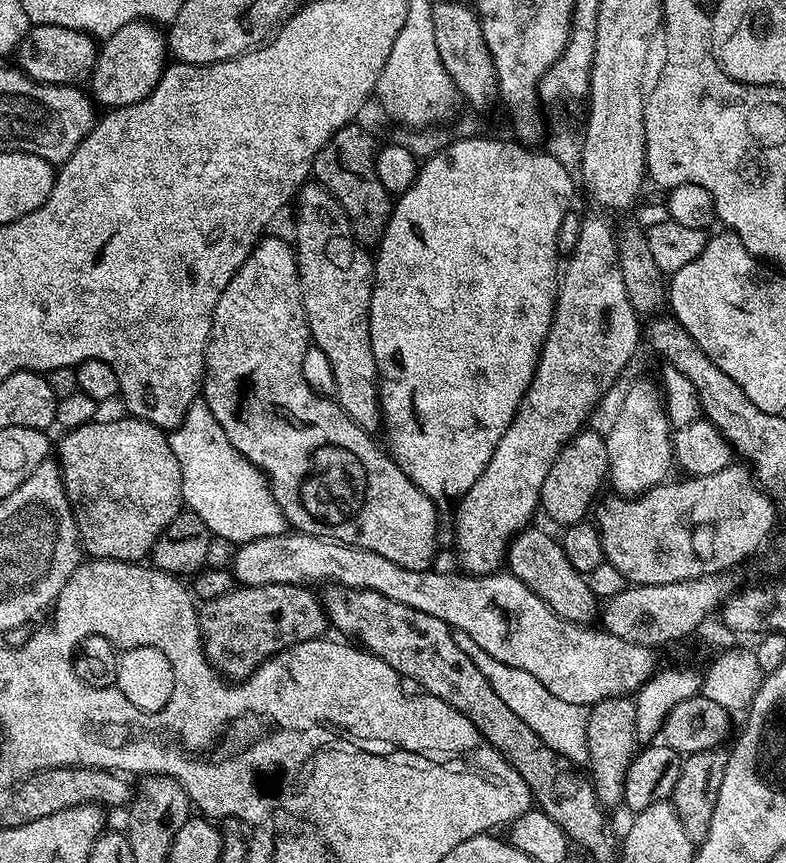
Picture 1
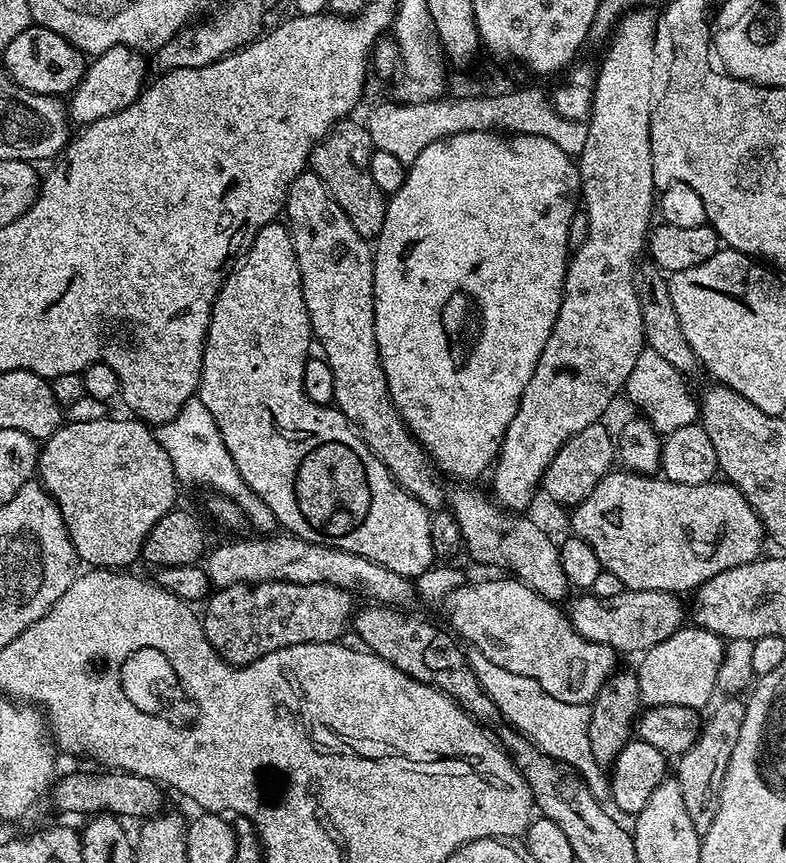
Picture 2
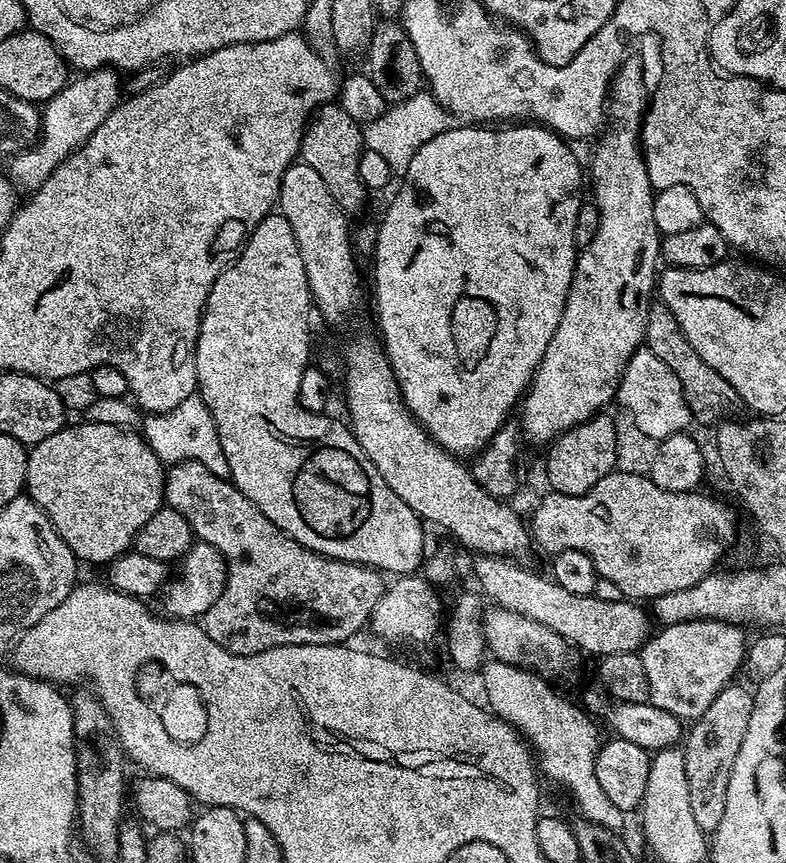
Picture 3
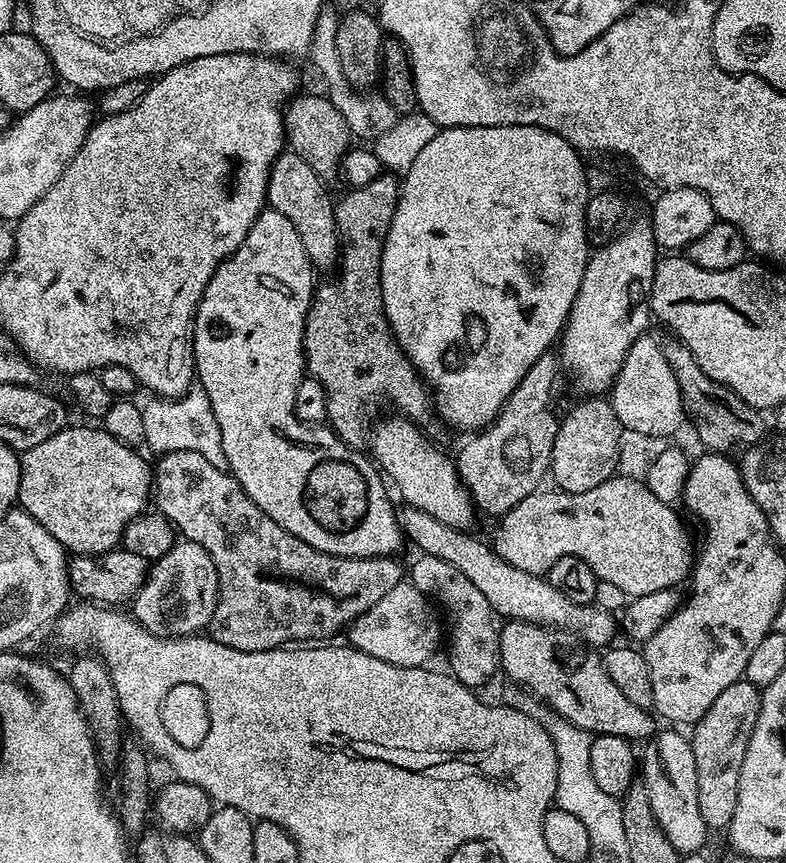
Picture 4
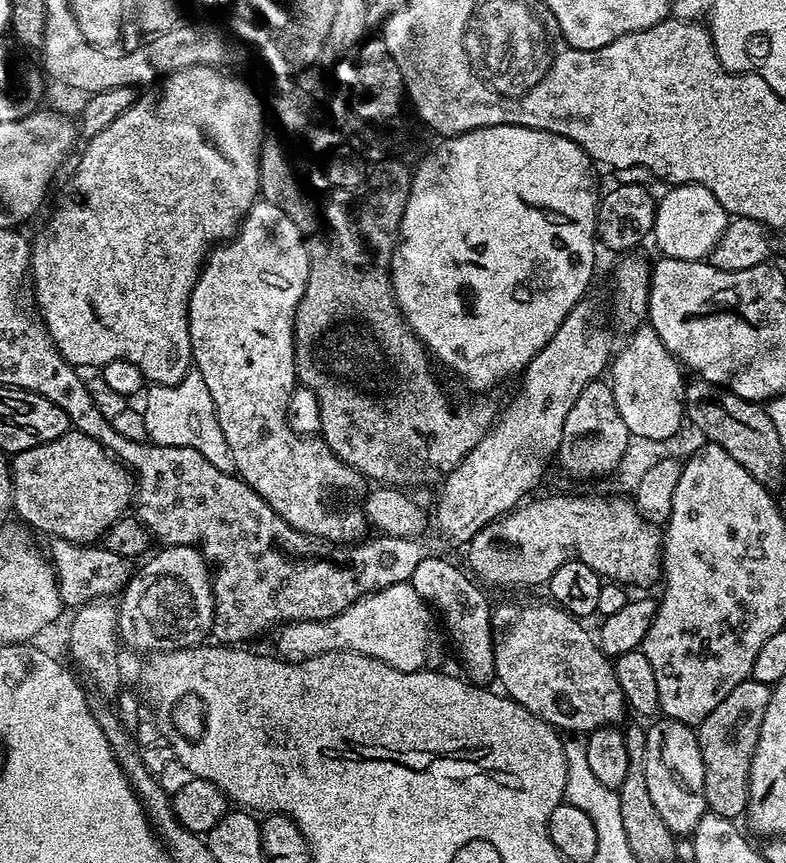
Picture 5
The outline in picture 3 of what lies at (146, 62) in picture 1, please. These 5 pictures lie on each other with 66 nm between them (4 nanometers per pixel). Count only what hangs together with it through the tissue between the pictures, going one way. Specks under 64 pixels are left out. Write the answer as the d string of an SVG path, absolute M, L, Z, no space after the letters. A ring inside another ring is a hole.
M111 67L94 69L77 75L75 79L54 98L50 98L42 108L40 134L31 148L25 148L11 157L12 165L6 168L7 175L17 189L35 190L50 178L50 174L71 152L76 151L110 118L112 111L122 99L122 76ZM76 77L77 80L76 80ZM121 77L121 80L120 80ZM121 92L121 93L120 93Z

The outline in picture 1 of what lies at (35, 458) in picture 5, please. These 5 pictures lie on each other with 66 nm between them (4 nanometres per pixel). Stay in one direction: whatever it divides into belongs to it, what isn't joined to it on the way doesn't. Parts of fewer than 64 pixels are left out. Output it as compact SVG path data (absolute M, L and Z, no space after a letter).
M125 415L125 420L102 420L69 428L60 440L60 477L64 480L66 498L76 519L83 551L97 560L140 562L151 553L154 542L182 511L182 470L174 450L170 450L169 433L145 420Z

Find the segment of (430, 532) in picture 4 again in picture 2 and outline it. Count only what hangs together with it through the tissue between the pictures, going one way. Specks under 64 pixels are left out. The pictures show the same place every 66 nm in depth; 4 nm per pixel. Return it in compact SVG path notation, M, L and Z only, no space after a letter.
M627 590L614 594L614 598L598 598L591 594L580 594L572 604L572 609L567 609L566 615L572 625L582 634L582 638L590 638L590 642L608 644L615 648L617 653L636 652L643 654L649 648L658 646L658 642L666 642L670 634L674 634L685 623L686 604L681 597L674 592L659 592L658 590L638 590L629 592Z

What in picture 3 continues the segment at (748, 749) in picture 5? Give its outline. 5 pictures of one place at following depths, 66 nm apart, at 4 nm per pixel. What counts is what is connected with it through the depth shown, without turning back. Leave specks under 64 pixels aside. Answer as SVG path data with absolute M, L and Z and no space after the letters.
M733 682L720 691L714 702L710 702L706 714L691 721L689 732L687 729L682 751L686 778L690 782L690 807L698 826L702 826L706 834L716 832L718 822L722 822L722 814L726 811L726 788L730 786L730 770L734 770L734 758L738 758L738 746L742 746L742 738L746 738L746 726L750 726L753 710L753 693L747 692L740 682Z

